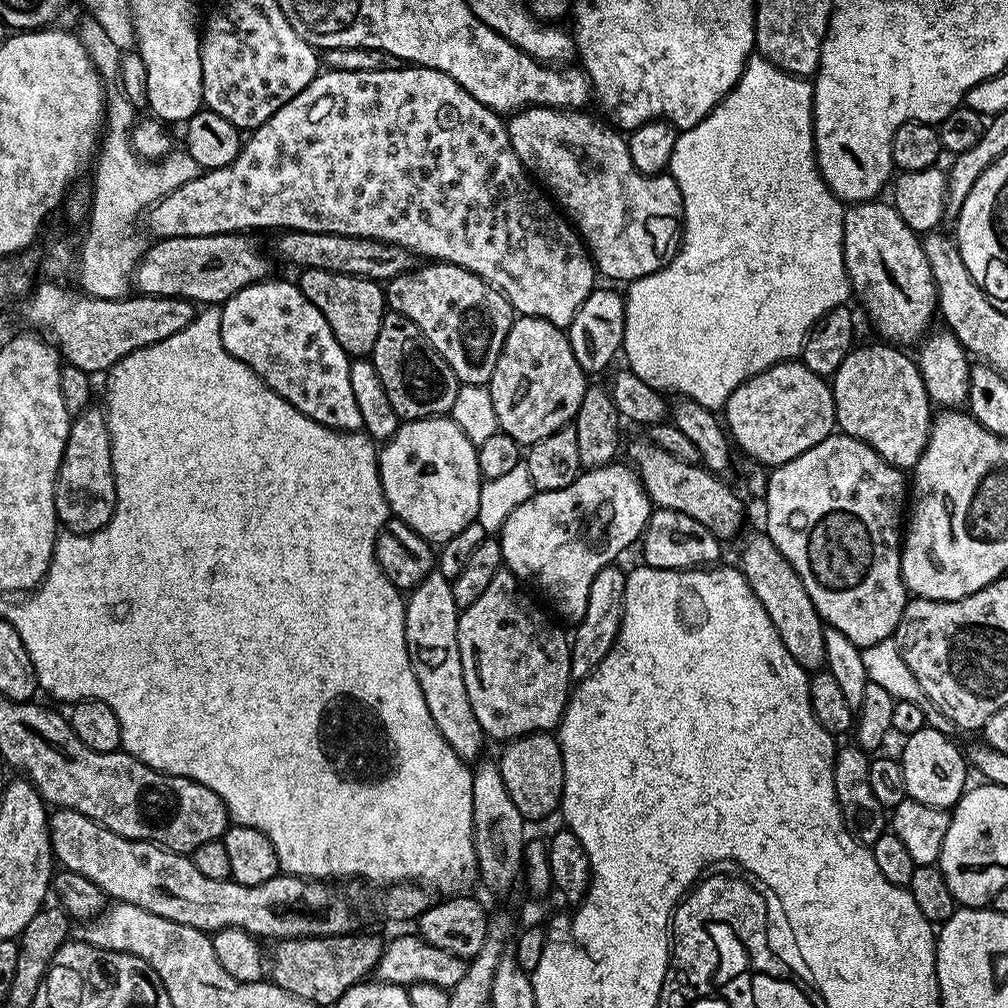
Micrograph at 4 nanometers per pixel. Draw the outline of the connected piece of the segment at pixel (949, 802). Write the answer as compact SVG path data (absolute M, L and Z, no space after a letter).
M927 726L903 741L904 753L899 753L898 759L902 774L906 774L908 799L945 810L955 808L966 791L970 769L965 753L954 741L951 735Z

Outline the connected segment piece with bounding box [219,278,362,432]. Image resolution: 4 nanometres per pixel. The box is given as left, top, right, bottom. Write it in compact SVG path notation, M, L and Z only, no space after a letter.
M275 278L259 280L238 290L238 294L224 301L219 311L222 314L222 346L226 346L231 356L250 366L274 394L322 426L337 428L339 432L361 431L362 414L358 414L358 402L354 402L354 389L350 387L350 358L342 346L338 346L338 338L334 338L318 306L311 304L293 281L291 284Z

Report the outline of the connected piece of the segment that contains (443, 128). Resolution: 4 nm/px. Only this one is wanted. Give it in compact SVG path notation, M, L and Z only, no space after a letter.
M393 66L365 72L321 71L312 79L310 86L306 86L306 90L290 98L290 102L286 102L286 106L278 109L266 123L251 129L249 136L252 137L249 140L247 137L241 143L238 158L234 158L234 162L228 168L205 171L198 179L178 186L148 209L146 221L148 220L148 228L153 232L153 237L213 236L227 232L252 234L255 233L255 228L276 228L275 230L321 232L381 240L387 244L402 246L416 253L417 257L427 258L432 262L462 266L500 291L519 315L537 316L563 329L567 329L578 306L582 306L582 302L586 302L592 289L597 287L598 272L584 241L580 239L580 233L561 215L557 205L537 187L533 177L514 154L508 137L508 125L502 119L501 113L494 112L482 102L478 102L478 98L462 90L462 86L454 82L454 78L442 74L437 68Z

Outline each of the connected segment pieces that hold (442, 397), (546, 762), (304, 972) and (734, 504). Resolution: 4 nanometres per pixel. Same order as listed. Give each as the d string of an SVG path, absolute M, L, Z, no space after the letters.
M394 311L385 314L382 326L378 326L378 342L374 342L370 359L374 370L378 370L378 378L382 378L386 398L390 398L390 406L394 406L401 421L425 420L451 413L454 398L462 385L454 370L446 366L444 359L432 349L422 330L418 330L410 318Z
M535 732L507 741L503 748L504 753L498 756L502 782L506 782L506 791L525 821L540 820L552 811L555 813L564 793L564 763L559 739L552 732Z
M356 935L303 936L279 941L277 948L270 952L271 983L318 1006L335 1006L350 986L361 983L367 972L375 973L376 963L384 952L384 944L378 937Z
M651 442L632 444L628 448L639 477L644 482L644 490L656 508L678 510L682 514L690 514L697 522L702 522L710 534L714 534L721 542L728 542L736 535L741 535L740 527L744 524L744 504L736 497L736 492L717 473L709 472L700 464L682 462L666 450L656 447Z

